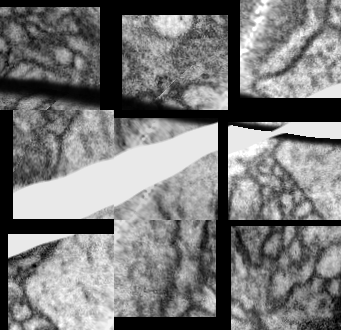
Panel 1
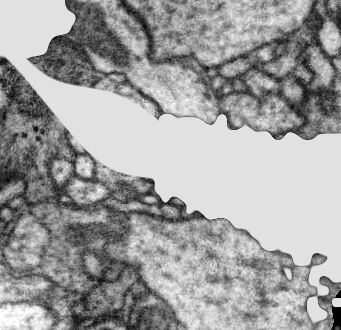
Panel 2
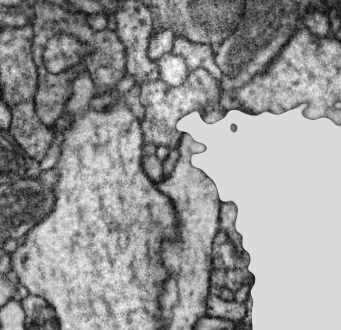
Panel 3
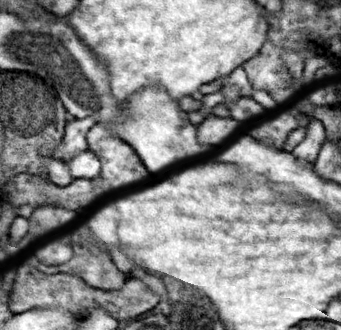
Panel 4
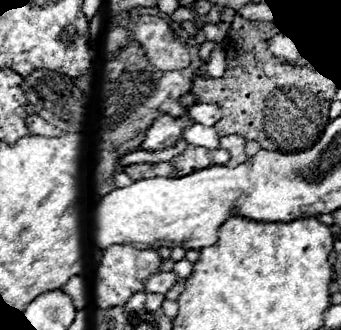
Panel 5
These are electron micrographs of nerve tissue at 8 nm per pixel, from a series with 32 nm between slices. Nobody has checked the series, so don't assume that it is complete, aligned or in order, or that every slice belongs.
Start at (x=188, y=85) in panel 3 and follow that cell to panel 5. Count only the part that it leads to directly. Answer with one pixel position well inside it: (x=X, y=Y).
(x=194, y=159)

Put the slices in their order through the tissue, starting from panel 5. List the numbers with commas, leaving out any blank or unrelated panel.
5, 2, 1, 4, 3

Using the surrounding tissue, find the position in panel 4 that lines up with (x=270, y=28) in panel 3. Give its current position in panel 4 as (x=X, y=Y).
(x=60, y=52)

